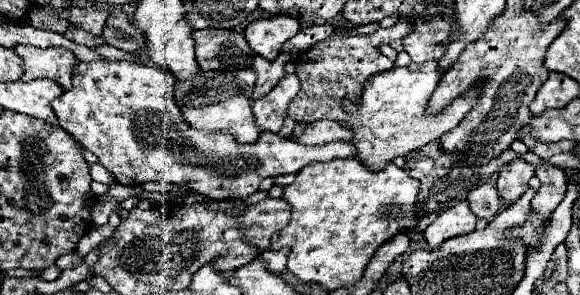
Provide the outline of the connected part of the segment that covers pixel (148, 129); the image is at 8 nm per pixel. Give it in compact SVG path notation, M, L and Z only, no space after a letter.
M99 59L91 63L79 63L75 67L73 87L65 91L61 97L53 99L51 109L59 125L71 137L75 137L87 151L95 153L101 165L115 175L117 183L121 185L139 185L147 181L173 183L173 185L193 189L215 201L249 197L259 189L259 183L265 177L297 173L299 169L303 169L313 161L355 157L355 147L349 141L335 141L319 147L307 147L287 137L281 137L277 133L261 133L255 143L245 145L245 143L235 143L235 139L231 139L227 131L219 131L219 133L191 131L191 127L183 123L183 115L179 115L179 109L175 107L173 87L175 87L175 75L167 69L159 69L157 65Z

